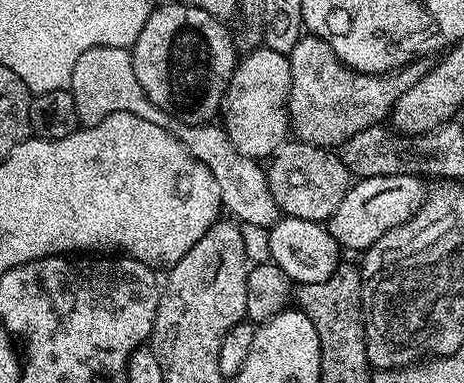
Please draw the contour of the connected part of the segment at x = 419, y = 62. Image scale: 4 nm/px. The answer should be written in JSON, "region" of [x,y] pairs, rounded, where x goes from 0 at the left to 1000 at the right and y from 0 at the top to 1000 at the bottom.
{"region":[[[668,91],[647,97],[644,110],[631,123],[631,133],[619,141],[619,151],[623,154],[623,196],[627,198],[627,225],[619,251],[625,345],[642,366],[698,384],[737,381],[741,368],[761,363],[761,352],[787,342],[797,326],[832,319],[841,308],[843,285],[856,269],[856,258],[881,227],[890,227],[890,217],[899,217],[899,206],[918,196],[933,167],[931,151],[916,146],[899,149],[881,167],[866,170],[862,180],[851,180],[843,191],[769,191],[726,154],[726,144],[709,123],[709,112]]]}

